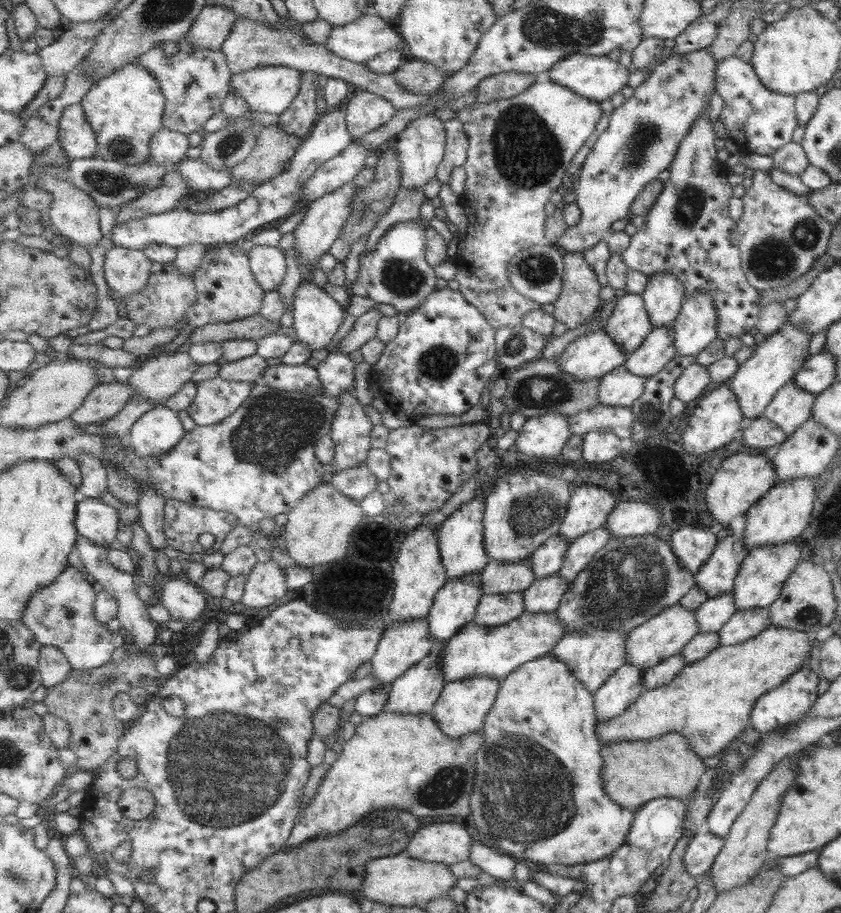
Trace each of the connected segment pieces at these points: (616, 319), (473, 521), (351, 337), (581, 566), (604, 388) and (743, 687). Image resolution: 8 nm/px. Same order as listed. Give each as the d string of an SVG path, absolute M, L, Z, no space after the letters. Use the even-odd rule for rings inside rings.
M629 292L618 298L605 329L630 356L644 344L655 327L643 295Z
M476 495L471 501L464 503L453 513L440 529L440 548L448 569L449 580L455 581L467 574L482 573L491 564L492 558L486 546L487 498Z
M377 310L368 311L360 316L354 324L354 328L340 342L341 352L349 355L351 352L356 352L356 350L362 350L362 346L368 344L370 340L379 338L379 326L383 316Z
M608 527L596 530L574 541L568 551L562 573L571 583L594 560L594 557L612 541Z
M626 365L601 381L600 402L606 406L630 408L646 393L648 379L635 375Z
M772 624L746 642L732 646L720 645L712 653L708 653L704 660L695 662L694 665L687 664L683 672L668 686L656 688L656 690L647 689L621 717L599 721L597 726L599 735L606 744L609 744L625 740L650 740L652 742L665 734L681 732L691 740L694 750L700 756L713 756L712 748L714 748L714 755L720 755L720 752L732 742L732 738L736 738L748 724L746 718L751 717L750 710L752 706L755 706L754 702L764 693L768 693L768 690L778 688L788 675L795 673L800 665L807 663L810 650L816 645L817 641L812 633Z

